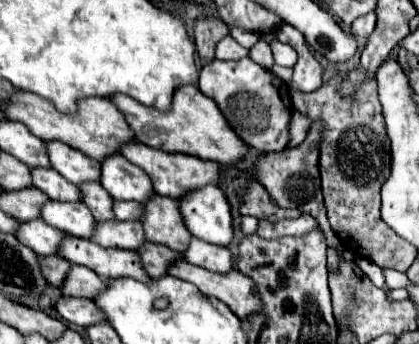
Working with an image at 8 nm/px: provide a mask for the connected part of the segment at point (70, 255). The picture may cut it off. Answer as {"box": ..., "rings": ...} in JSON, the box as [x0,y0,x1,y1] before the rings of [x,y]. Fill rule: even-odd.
{"box":[57,235,149,281],"rings":[[[67,235],[57,251],[59,257],[67,259],[73,265],[85,265],[93,269],[103,279],[111,277],[133,277],[137,281],[149,281],[135,251],[105,249],[95,241],[85,241],[81,237]]]}

